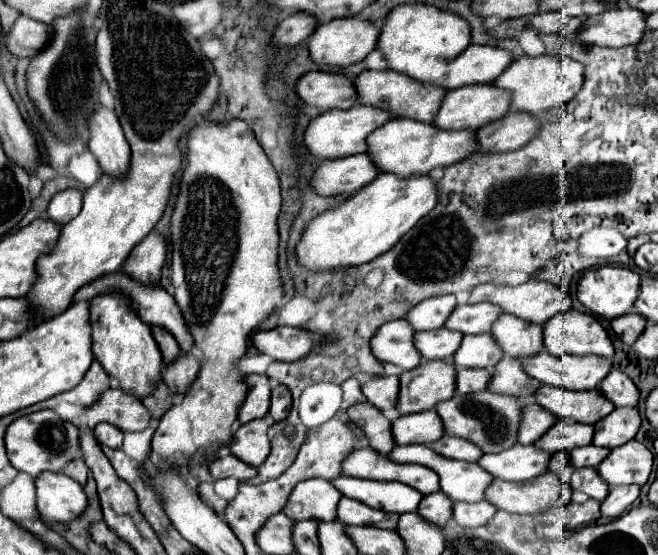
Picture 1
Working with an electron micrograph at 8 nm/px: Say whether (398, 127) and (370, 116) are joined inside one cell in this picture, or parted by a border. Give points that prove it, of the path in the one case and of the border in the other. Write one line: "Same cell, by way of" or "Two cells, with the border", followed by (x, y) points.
Two cells, with the border (368, 153), (368, 136), (376, 128), (380, 128), (380, 126), (383, 126), (393, 117)

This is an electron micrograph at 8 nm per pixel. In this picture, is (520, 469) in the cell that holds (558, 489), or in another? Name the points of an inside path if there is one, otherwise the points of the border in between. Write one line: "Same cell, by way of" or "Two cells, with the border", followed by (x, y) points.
Two cells, with the border (495, 479), (511, 480), (514, 482), (527, 482), (528, 480), (539, 478), (540, 476), (542, 476), (542, 474), (549, 472)

